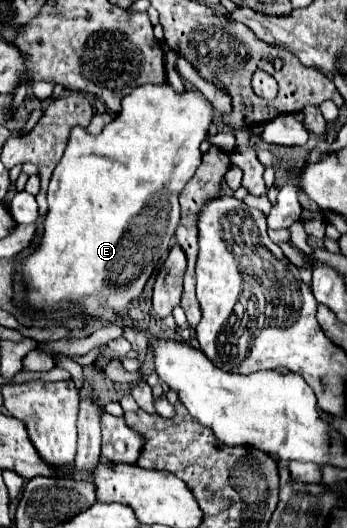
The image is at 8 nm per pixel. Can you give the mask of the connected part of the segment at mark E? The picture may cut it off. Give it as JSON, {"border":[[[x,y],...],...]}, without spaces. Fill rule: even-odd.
{"border":[[[166,83],[166,85],[142,85],[136,87],[130,95],[126,95],[122,99],[122,111],[120,115],[104,127],[104,131],[100,135],[90,135],[86,129],[82,127],[74,127],[70,133],[70,141],[68,147],[64,151],[64,157],[60,159],[60,163],[56,165],[52,179],[50,179],[50,187],[48,187],[48,215],[44,217],[44,235],[40,239],[40,245],[23,258],[20,269],[26,270],[25,281],[27,287],[36,289],[40,293],[40,301],[38,307],[46,313],[54,313],[54,311],[66,311],[70,315],[84,315],[86,319],[96,319],[96,321],[106,321],[106,323],[120,323],[122,317],[126,315],[130,303],[140,297],[140,293],[144,291],[146,281],[150,279],[150,275],[154,273],[154,267],[158,265],[160,257],[164,253],[168,253],[168,249],[174,243],[174,233],[176,227],[180,225],[180,203],[178,203],[178,195],[184,189],[184,185],[188,183],[188,179],[194,175],[194,171],[198,169],[200,161],[202,161],[202,153],[200,153],[200,143],[204,141],[206,133],[208,133],[208,125],[212,121],[212,107],[208,105],[208,99],[204,99],[200,93],[194,91],[186,91],[184,95],[176,95],[174,89]]]}

